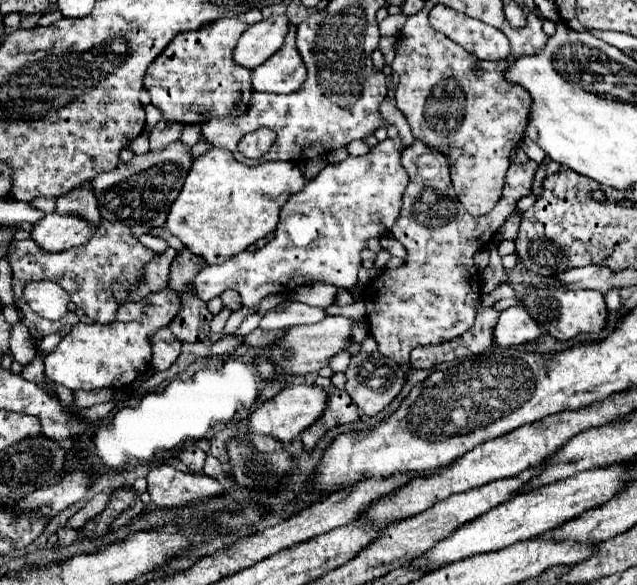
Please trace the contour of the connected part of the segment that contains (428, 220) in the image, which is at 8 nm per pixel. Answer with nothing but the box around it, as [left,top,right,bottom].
[366,139,536,365]

